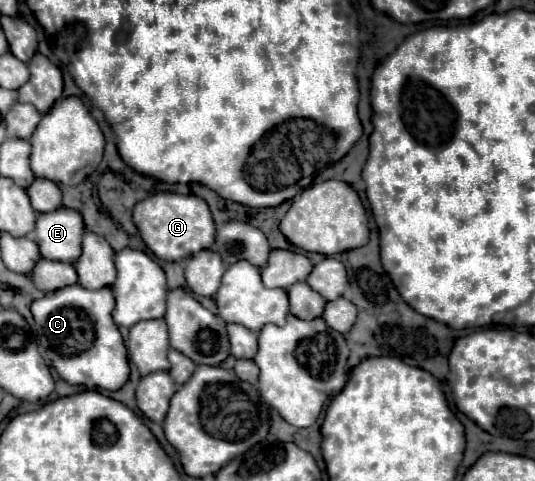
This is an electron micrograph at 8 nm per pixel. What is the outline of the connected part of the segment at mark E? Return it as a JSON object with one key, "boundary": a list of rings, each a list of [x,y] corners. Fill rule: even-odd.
{"boundary":[[[60,207],[52,213],[40,213],[36,221],[36,245],[44,259],[74,263],[80,257],[82,235],[82,215],[74,209]]]}

